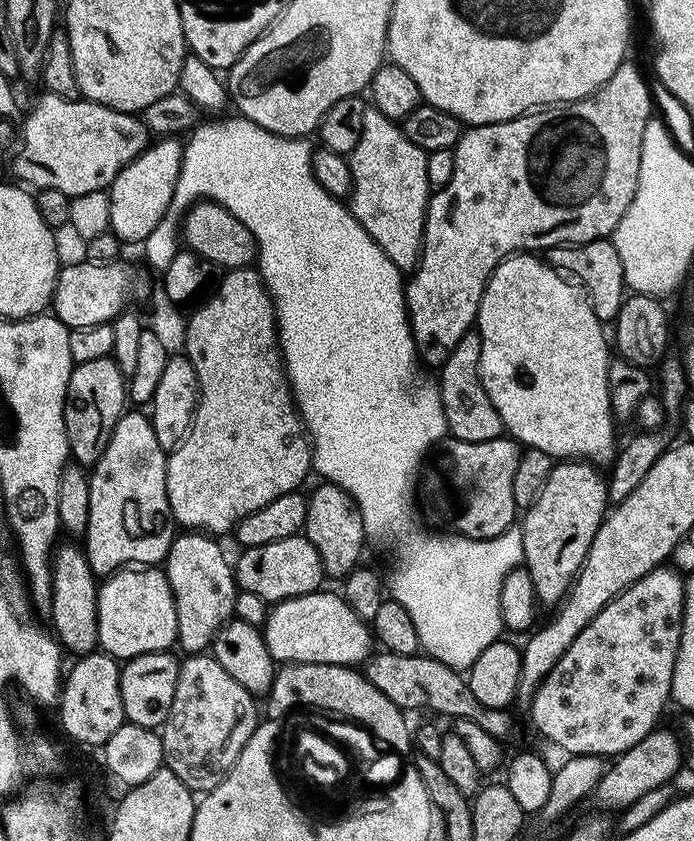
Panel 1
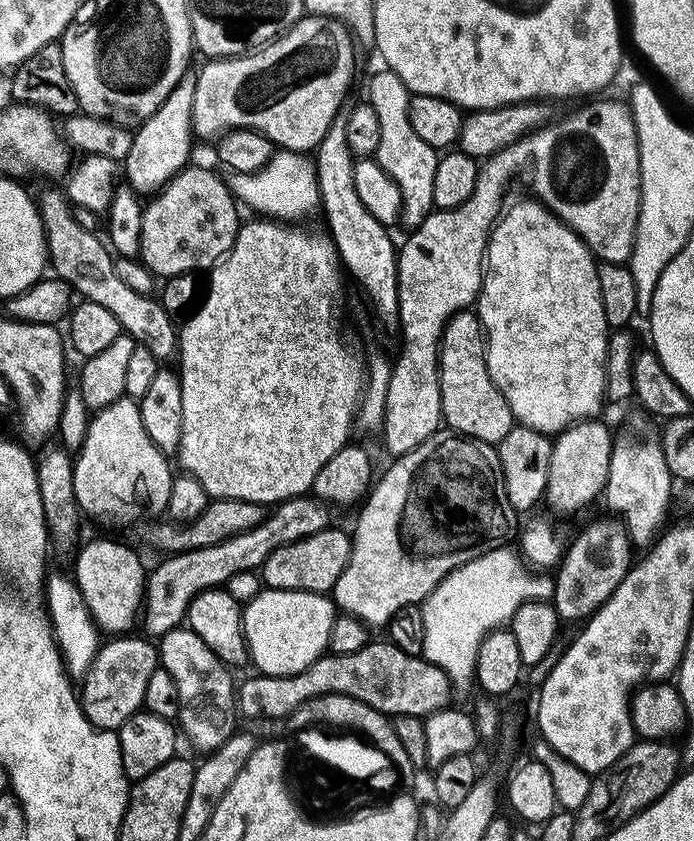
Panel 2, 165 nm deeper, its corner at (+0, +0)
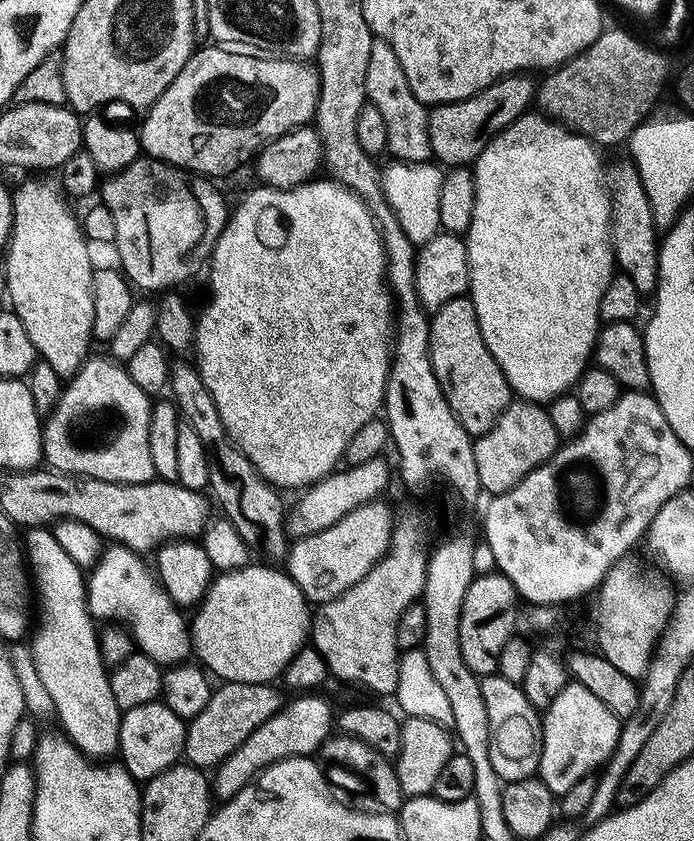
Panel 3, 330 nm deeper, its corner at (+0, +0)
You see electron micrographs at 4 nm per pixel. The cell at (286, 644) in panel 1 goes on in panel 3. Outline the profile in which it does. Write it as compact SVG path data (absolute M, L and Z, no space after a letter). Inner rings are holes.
M252 562L237 572L217 575L208 588L208 595L195 611L196 621L193 619L190 624L195 655L201 656L203 667L213 677L221 676L219 679L224 682L267 684L275 681L310 640L310 604L302 590L298 590L287 571L280 569L279 572L276 569L279 567L260 564Z

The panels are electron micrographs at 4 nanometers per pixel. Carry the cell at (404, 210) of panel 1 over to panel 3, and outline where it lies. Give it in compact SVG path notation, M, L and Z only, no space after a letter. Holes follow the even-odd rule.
M373 39L370 50L370 66L366 70L366 90L368 100L382 110L382 118L386 118L386 138L388 152L397 160L407 160L409 164L423 164L433 159L428 133L429 109L410 90L410 82L406 82L406 74L402 74L402 62L398 62L398 54L390 50L384 40Z

